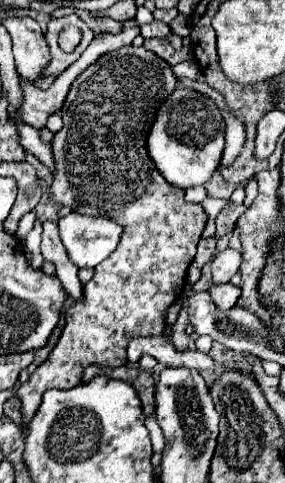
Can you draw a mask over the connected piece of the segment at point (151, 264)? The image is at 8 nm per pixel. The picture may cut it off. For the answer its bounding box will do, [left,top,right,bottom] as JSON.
[17,46,207,432]

